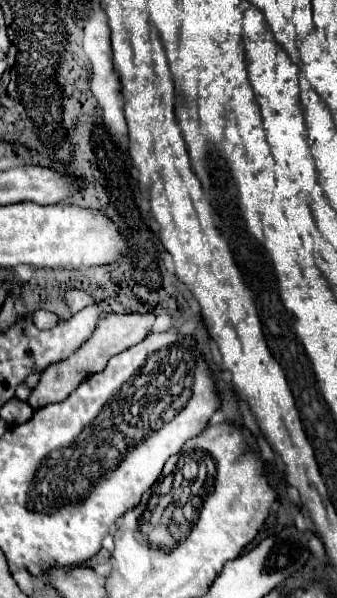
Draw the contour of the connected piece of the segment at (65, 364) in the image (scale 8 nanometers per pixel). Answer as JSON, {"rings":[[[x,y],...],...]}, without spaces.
{"rings":[[[137,313],[103,315],[99,319],[99,323],[95,325],[95,331],[91,333],[91,337],[69,359],[65,359],[61,363],[53,363],[47,367],[47,371],[41,373],[41,379],[39,379],[37,387],[33,389],[27,403],[33,409],[39,409],[39,407],[45,407],[49,403],[59,403],[59,401],[67,399],[71,395],[71,391],[75,391],[75,387],[79,387],[79,383],[83,383],[83,379],[89,379],[93,373],[103,371],[103,367],[107,365],[107,361],[115,353],[121,353],[127,347],[143,341],[149,327],[153,325],[153,321],[155,321],[155,315],[137,315]]]}

